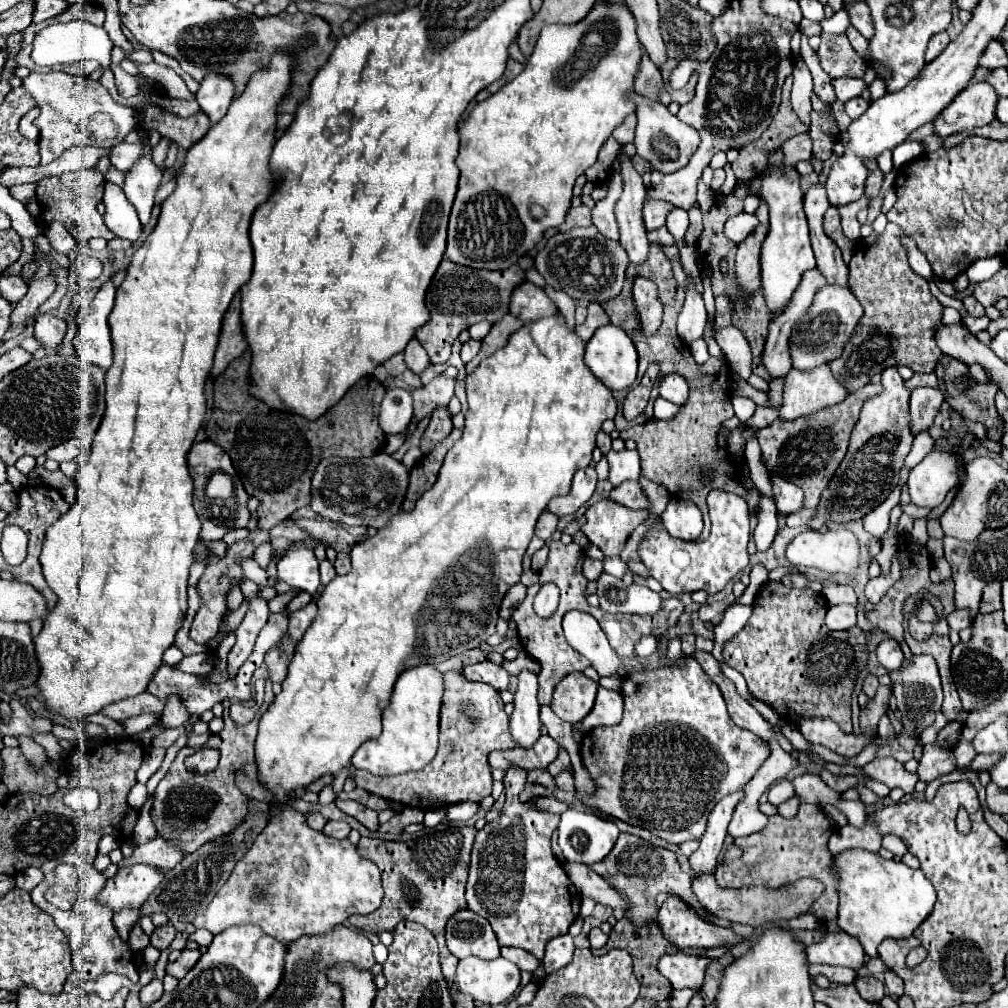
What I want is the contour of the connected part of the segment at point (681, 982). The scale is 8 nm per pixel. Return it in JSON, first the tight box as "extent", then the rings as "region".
{"extent":[659,953,712,991],"region":[[[667,953],[659,961],[659,971],[671,981],[673,989],[701,991],[703,975],[712,959],[683,953]]]}

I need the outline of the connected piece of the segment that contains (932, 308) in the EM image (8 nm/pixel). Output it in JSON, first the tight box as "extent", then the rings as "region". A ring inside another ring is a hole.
{"extent":[829,223,943,391],"region":[[[887,223],[881,235],[873,233],[857,243],[849,263],[849,289],[863,305],[865,315],[847,341],[843,355],[829,363],[833,375],[847,391],[861,389],[887,367],[905,365],[913,373],[933,373],[939,357],[943,357],[943,351],[935,343],[935,333],[943,323],[943,305],[929,291],[929,283],[909,267],[901,237],[907,237],[907,233],[899,225]]]}

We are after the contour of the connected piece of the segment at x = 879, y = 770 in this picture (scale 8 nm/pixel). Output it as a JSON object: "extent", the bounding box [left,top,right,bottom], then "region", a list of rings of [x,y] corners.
{"extent":[865,757,919,793],"region":[[[885,757],[885,759],[873,759],[871,763],[867,763],[865,773],[875,775],[877,781],[885,783],[889,789],[903,789],[905,793],[913,793],[915,791],[915,783],[919,781],[917,773],[909,773],[905,769],[903,763],[895,761],[893,757]]]}

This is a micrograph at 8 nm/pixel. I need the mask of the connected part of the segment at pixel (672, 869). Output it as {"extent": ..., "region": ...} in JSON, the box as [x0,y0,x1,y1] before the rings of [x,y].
{"extent":[591,833,705,925],"region":[[[621,833],[615,847],[611,849],[611,853],[603,861],[593,865],[591,869],[597,871],[605,881],[609,881],[619,893],[629,897],[629,909],[625,912],[625,917],[635,925],[645,925],[649,919],[657,917],[655,897],[661,891],[671,891],[671,893],[683,897],[683,901],[687,901],[691,907],[695,907],[701,913],[701,917],[705,915],[705,909],[701,909],[695,895],[691,893],[691,877],[679,869],[677,855],[667,849],[653,847],[651,843],[647,843],[635,835]]]}

